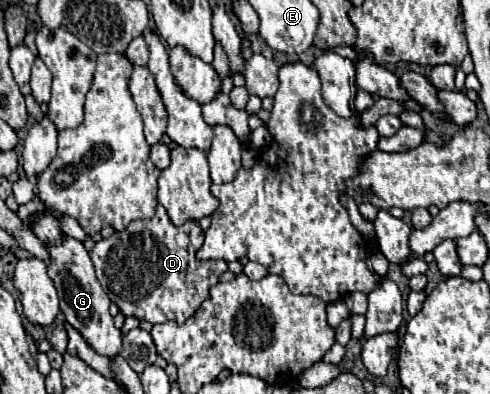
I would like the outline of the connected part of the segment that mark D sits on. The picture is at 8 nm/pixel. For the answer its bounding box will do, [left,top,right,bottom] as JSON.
[90,205,228,325]

